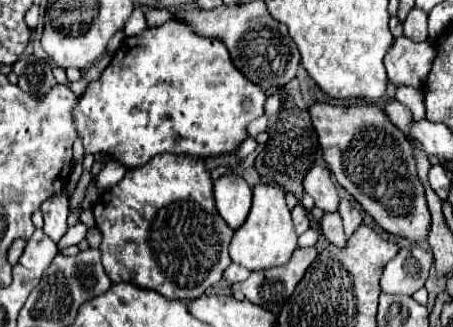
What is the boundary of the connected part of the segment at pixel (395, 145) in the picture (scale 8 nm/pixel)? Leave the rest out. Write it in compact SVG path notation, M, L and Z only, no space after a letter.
M315 103L309 107L309 113L311 113L313 127L319 135L319 143L323 147L323 157L327 161L329 171L335 175L337 183L375 219L375 223L381 229L385 229L391 235L405 237L413 245L425 243L431 229L431 215L429 215L425 191L417 177L415 159L411 157L409 141L405 139L405 135L401 135L401 131L397 131L397 127L393 127L393 123L389 123L385 111L381 111L375 105L337 107L329 103Z

